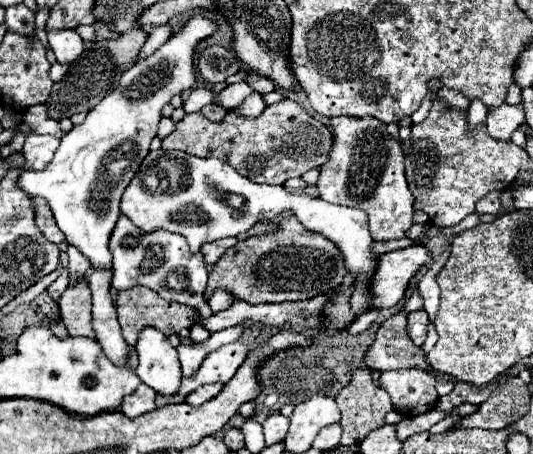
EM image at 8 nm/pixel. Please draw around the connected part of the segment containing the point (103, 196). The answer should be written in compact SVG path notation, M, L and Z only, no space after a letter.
M191 16L153 56L125 70L119 86L87 114L85 122L73 126L73 130L61 138L61 144L45 170L23 170L19 174L17 188L49 202L59 230L71 246L89 258L91 268L113 268L113 256L109 254L107 244L121 214L121 194L149 154L149 144L157 134L163 104L167 104L171 96L193 88L195 44L213 32L215 24L209 18Z

